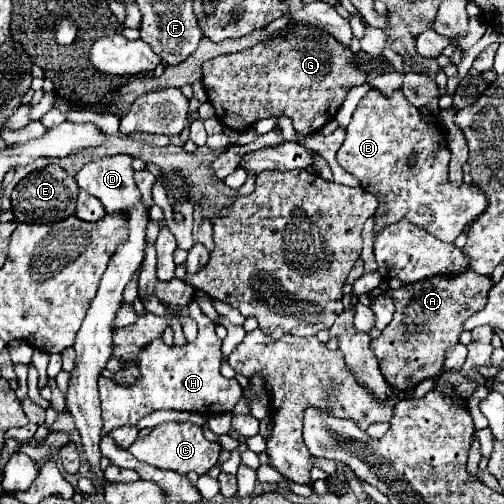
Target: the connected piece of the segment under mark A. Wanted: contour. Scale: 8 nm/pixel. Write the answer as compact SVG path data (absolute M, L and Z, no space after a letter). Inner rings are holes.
M468 267L464 275L434 275L432 279L422 279L410 285L402 285L400 289L388 289L386 295L394 301L394 319L392 323L382 331L378 339L372 339L370 347L374 355L378 357L380 371L386 379L386 383L392 383L396 391L412 391L420 381L436 377L444 367L444 355L452 347L460 343L460 335L464 331L464 321L476 315L484 303L488 301L488 291L492 289L492 279L488 275L478 275Z

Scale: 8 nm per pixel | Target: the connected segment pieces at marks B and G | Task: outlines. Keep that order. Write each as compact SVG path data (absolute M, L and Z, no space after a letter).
M370 89L368 95L362 97L350 125L346 127L346 139L336 153L336 161L344 171L352 173L366 191L376 195L380 205L374 213L374 233L380 231L380 227L388 227L406 219L428 231L436 239L454 243L454 239L486 209L486 197L476 185L454 187L448 181L450 149L446 143L446 135L438 121L426 121L422 113L406 101L402 89L396 89L390 97L378 89Z
M304 25L296 27L294 33L298 35L262 41L250 49L202 63L202 81L208 85L208 99L226 127L246 131L258 119L286 115L294 121L296 133L316 133L334 119L348 89L366 83L366 75L352 67L354 59L348 47L314 27L308 27L308 31Z

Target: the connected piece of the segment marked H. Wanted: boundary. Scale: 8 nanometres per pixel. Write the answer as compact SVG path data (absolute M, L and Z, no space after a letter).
M196 301L188 305L190 315L198 323L198 337L184 347L168 347L164 341L156 339L140 351L138 369L140 377L132 385L116 383L112 379L98 379L98 391L102 401L102 435L110 433L116 427L124 427L128 423L136 425L148 413L170 409L170 411L190 411L204 417L214 417L220 413L230 413L240 399L240 383L236 379L228 379L220 373L222 365L222 341L216 335L216 323L202 313Z

